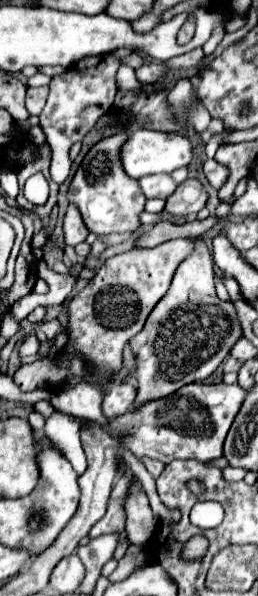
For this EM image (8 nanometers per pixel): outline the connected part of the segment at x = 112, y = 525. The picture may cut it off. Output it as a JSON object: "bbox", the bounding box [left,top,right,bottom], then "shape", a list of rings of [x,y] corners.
{"bbox":[90,471,132,537],"shape":[[[124,471],[120,479],[116,481],[110,501],[108,501],[108,511],[106,515],[90,529],[90,537],[100,537],[106,533],[116,533],[120,535],[126,525],[126,511],[124,511],[124,501],[128,497],[128,487],[132,485],[132,473]]]}

